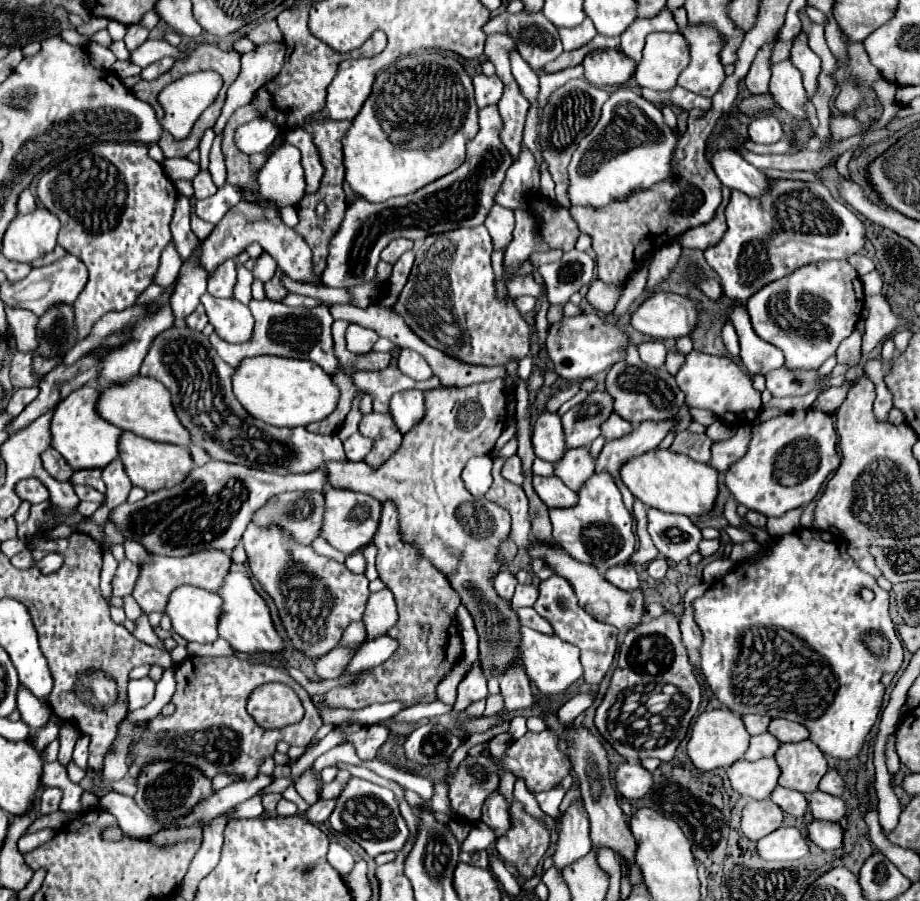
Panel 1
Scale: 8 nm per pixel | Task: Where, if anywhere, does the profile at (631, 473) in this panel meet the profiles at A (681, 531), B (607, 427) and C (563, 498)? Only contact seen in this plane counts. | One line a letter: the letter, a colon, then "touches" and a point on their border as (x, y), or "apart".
A: touches (668, 512)
B: apart
C: apart

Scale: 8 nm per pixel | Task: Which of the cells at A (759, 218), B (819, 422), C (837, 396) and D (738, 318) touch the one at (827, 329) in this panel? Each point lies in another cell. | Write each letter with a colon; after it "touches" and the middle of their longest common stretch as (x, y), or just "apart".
A: touches (792, 274)
B: apart
C: apart
D: touches (761, 337)

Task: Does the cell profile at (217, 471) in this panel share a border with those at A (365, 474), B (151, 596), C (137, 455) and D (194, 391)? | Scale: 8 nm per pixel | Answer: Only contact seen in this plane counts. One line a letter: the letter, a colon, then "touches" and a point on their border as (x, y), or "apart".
A: touches (327, 475)
B: touches (190, 553)
C: touches (172, 484)
D: touches (263, 470)

